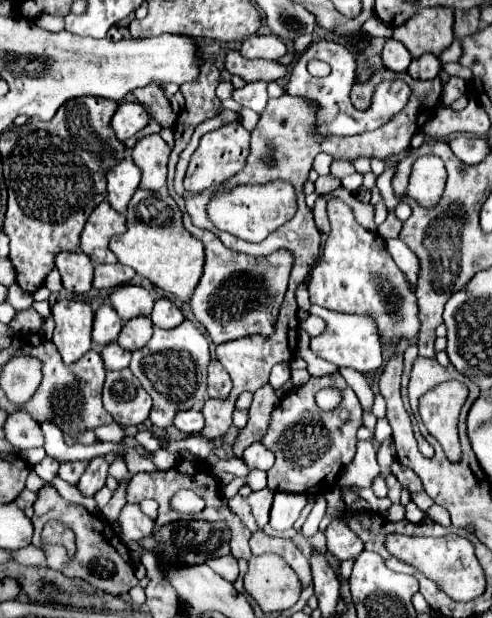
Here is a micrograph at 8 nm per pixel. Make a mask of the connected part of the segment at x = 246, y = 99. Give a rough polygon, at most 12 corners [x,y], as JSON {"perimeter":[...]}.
{"perimeter":[[257,81],[233,89],[231,97],[257,113],[269,100],[267,85]]}

